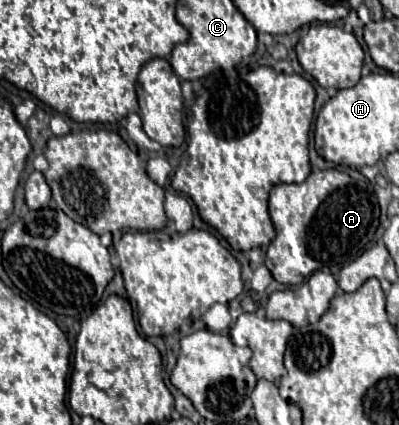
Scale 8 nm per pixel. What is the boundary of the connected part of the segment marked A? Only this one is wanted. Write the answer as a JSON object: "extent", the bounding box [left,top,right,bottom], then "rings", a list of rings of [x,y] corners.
{"extent":[266,169,378,285],"rings":[[[338,169],[312,171],[304,183],[276,185],[270,191],[270,217],[276,236],[266,251],[266,267],[284,285],[298,285],[328,265],[354,261],[378,227],[378,201],[368,181],[356,181]]]}

